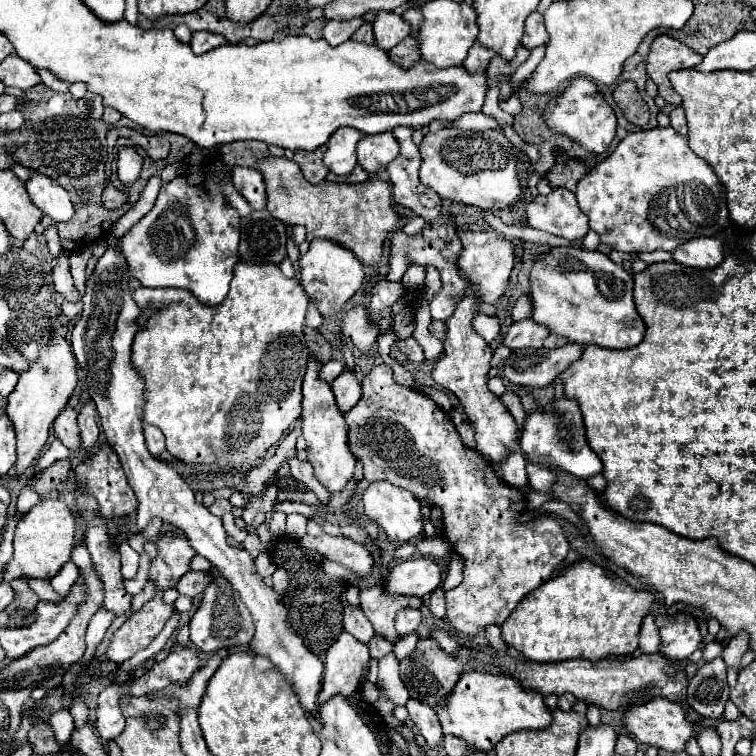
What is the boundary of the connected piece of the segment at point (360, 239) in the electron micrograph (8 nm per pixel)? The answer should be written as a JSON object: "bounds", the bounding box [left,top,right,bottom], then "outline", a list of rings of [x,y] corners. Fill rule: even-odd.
{"bounds":[258,158,400,266],"outline":[[[266,158],[258,164],[258,170],[266,182],[268,212],[284,224],[302,224],[308,234],[306,240],[314,238],[334,240],[340,246],[354,252],[354,256],[366,266],[378,266],[382,262],[382,250],[388,236],[400,228],[400,214],[394,210],[390,184],[370,176],[360,184],[338,184],[320,182],[310,184],[294,160],[288,158]]]}

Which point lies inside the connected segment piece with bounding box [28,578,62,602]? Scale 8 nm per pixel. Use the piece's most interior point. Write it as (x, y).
(41, 588)

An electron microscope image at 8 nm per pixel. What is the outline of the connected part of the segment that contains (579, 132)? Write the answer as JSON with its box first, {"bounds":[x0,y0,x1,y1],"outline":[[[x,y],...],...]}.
{"bounds":[546,78,616,154],"outline":[[[586,78],[572,80],[572,84],[566,88],[566,92],[560,94],[558,98],[554,98],[546,106],[546,124],[550,126],[552,132],[566,134],[566,136],[574,138],[576,142],[580,142],[586,150],[596,152],[596,154],[604,152],[616,134],[616,116],[614,116],[612,108],[606,104],[606,100],[602,98],[602,92],[596,88],[596,84]]]}

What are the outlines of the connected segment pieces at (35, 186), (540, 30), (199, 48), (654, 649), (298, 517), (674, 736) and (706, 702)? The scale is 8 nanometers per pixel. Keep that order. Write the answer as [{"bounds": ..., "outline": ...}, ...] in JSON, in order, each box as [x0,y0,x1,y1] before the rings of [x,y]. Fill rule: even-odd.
[{"bounds":[26,172,74,222],"outline":[[[34,172],[26,182],[26,190],[30,194],[30,200],[54,222],[68,222],[74,216],[70,194],[56,180]]]},{"bounds":[522,12,548,50],"outline":[[[532,12],[528,18],[526,18],[526,32],[524,32],[524,38],[522,38],[522,46],[532,50],[536,46],[542,46],[548,42],[548,30],[544,26],[544,18],[540,12]]]},{"bounds":[190,32,226,54],"outline":[[[194,32],[192,42],[190,42],[194,54],[204,54],[222,44],[226,44],[226,38],[220,34],[212,34],[212,32]]]},{"bounds":[640,614,660,654],"outline":[[[648,614],[640,630],[640,650],[646,654],[658,654],[658,648],[660,648],[660,634],[654,624],[654,616]]]},{"bounds":[286,514,308,538],"outline":[[[289,514],[286,518],[286,532],[294,538],[301,538],[306,534],[308,519],[301,514]]]},{"bounds":[622,698,694,752],"outline":[[[654,698],[646,704],[636,704],[624,712],[622,724],[626,732],[644,746],[656,746],[668,752],[678,752],[684,750],[684,744],[694,736],[694,728],[686,718],[686,710],[680,704],[674,704],[666,698]]]},{"bounds":[688,658,730,718],"outline":[[[722,658],[706,662],[696,670],[692,680],[688,682],[688,704],[700,716],[706,718],[722,718],[724,702],[728,700],[730,688],[726,684],[726,666]]]}]

